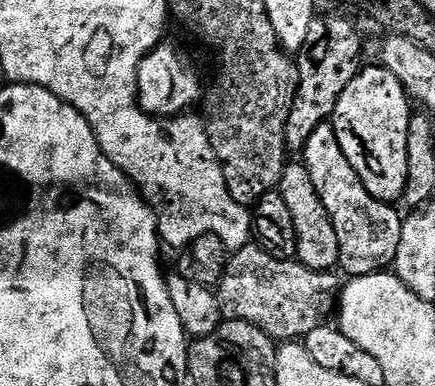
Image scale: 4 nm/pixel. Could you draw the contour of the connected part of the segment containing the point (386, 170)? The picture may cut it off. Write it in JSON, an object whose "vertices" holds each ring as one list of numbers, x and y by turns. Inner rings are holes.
{"vertices":[[381,66,363,67,352,82,348,82,348,90,340,94,340,102,336,102,336,110,332,123,336,130,336,138,340,142,340,150,344,150,344,158,352,162,352,170,364,182,364,190,372,194,372,198,383,200,385,204,394,204,402,200,408,182,408,126,412,115,412,101,407,96,404,86,400,86,400,78]]}

